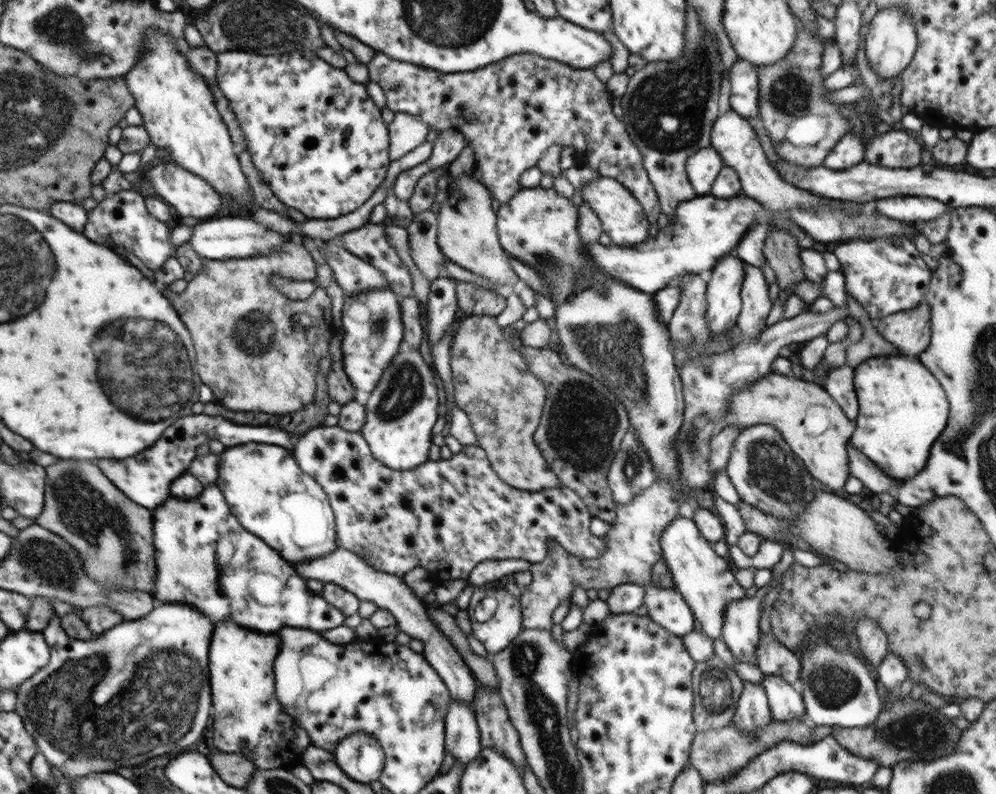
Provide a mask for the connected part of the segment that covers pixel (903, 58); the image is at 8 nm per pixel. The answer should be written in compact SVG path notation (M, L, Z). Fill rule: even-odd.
M898 7L879 10L868 26L866 58L870 68L881 78L894 78L910 64L918 46L915 24L910 15Z

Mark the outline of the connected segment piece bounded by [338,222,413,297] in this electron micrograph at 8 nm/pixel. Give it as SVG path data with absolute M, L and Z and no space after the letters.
M368 222L356 230L342 233L338 241L345 250L375 266L397 296L408 297L413 291L412 276L394 246L388 242L384 229L384 224Z

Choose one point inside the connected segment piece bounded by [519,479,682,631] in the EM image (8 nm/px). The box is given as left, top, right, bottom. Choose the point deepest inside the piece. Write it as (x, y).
(632, 546)

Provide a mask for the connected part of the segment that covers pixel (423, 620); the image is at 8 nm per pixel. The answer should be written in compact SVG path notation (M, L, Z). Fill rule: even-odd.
M337 547L331 553L310 561L292 564L296 572L305 579L318 579L323 583L331 583L352 592L360 601L373 602L379 608L391 612L396 619L400 631L405 632L412 639L421 640L424 644L423 657L434 667L434 670L446 683L453 700L466 702L474 708L474 700L477 693L477 680L468 665L462 660L454 645L445 637L443 632L430 620L427 607L408 588L403 579L378 571L372 564L366 564L355 552Z

